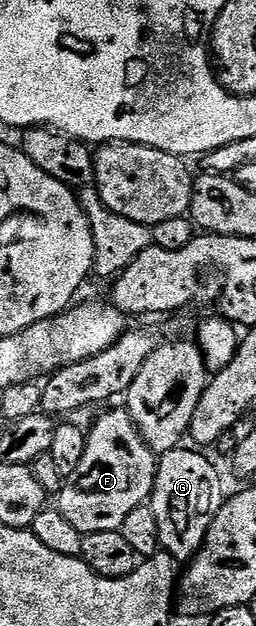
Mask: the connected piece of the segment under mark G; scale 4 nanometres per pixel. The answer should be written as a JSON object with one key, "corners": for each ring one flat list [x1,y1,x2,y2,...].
{"corners":[[179,446,159,455,157,474,148,506,156,517,156,530,161,551,173,556,175,561,189,562,202,547,213,515,224,495,215,466,197,449]]}

